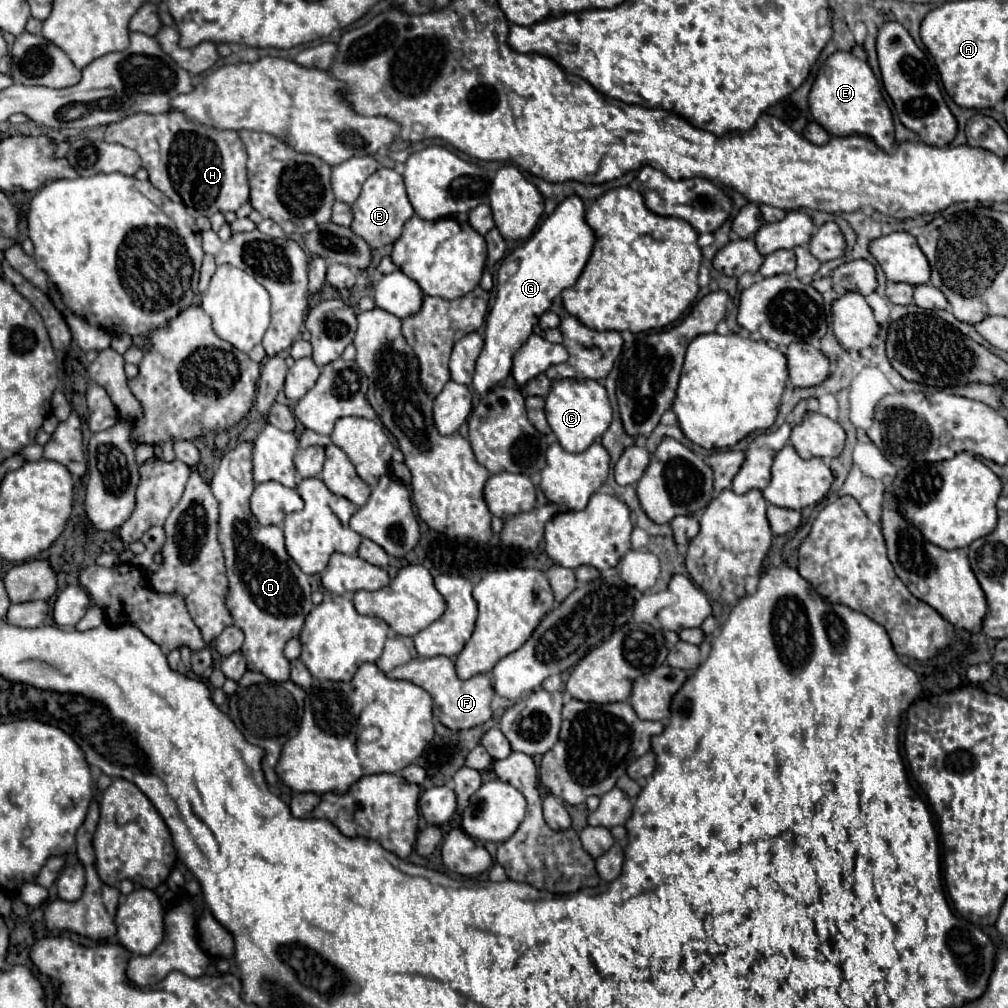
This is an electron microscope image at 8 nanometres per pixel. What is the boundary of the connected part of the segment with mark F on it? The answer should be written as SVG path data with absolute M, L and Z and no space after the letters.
M416 657L400 667L394 667L386 675L392 679L410 681L410 683L422 687L424 691L428 691L430 697L434 699L434 717L442 725L446 725L454 731L470 729L470 727L480 725L492 717L492 711L490 711L490 701L494 697L492 681L486 675L474 675L468 681L460 681L456 677L454 663L448 657Z

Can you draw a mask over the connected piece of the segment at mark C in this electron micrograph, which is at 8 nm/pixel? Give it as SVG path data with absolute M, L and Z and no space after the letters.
M562 379L552 383L550 395L546 397L546 417L558 443L568 453L582 453L608 429L612 421L612 407L602 383L590 379L584 381Z

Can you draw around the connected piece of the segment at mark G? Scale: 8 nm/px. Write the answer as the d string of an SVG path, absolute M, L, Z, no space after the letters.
M570 195L540 223L524 245L516 247L502 261L497 273L496 303L488 313L484 349L476 361L472 387L478 393L490 391L490 387L502 383L510 375L514 353L524 347L540 315L552 305L552 299L578 281L590 259L594 241L594 231L586 223L584 201L578 195Z

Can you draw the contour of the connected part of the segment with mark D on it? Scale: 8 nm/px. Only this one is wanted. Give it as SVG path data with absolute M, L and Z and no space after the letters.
M240 441L236 447L228 449L222 455L222 461L212 475L210 487L212 487L214 497L220 503L220 533L218 533L218 539L220 539L222 549L224 549L228 581L230 581L226 605L232 613L234 625L238 629L242 629L244 637L246 637L246 641L242 645L242 655L248 661L248 669L266 675L270 681L282 683L282 681L290 679L290 661L284 655L284 645L286 645L288 639L300 635L300 631L304 627L304 619L312 609L310 581L308 581L310 577L306 573L302 573L300 567L286 553L282 529L276 527L276 525L264 527L250 513L248 499L250 499L252 489L254 489L254 481L252 481L252 443L250 441Z

